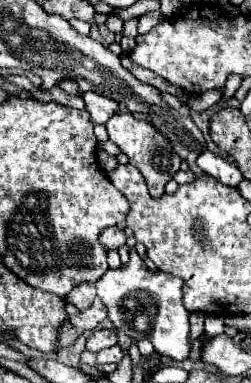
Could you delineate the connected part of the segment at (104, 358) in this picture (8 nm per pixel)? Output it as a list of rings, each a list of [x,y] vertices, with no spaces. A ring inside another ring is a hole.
[[[112,345],[108,349],[102,349],[98,353],[98,363],[120,363],[122,361],[122,349],[120,345]]]

